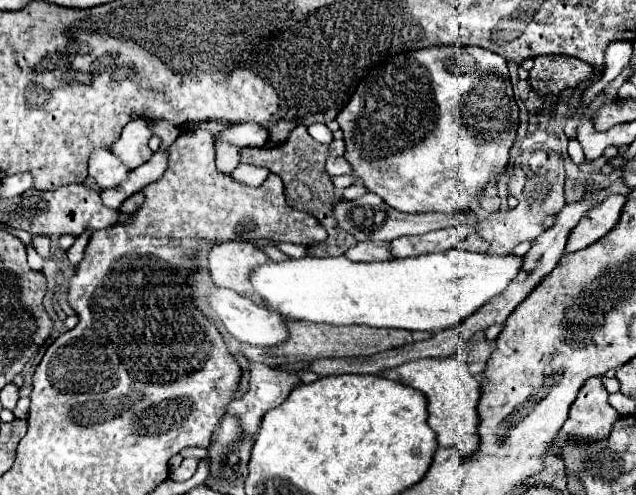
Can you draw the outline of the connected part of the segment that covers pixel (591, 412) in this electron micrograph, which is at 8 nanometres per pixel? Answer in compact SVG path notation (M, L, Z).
M589 378L581 386L575 402L571 404L569 418L563 424L563 430L559 430L559 438L555 438L555 442L549 446L549 454L561 458L561 452L563 452L563 446L567 444L567 438L575 440L575 442L599 442L599 440L607 438L611 434L611 426L619 420L619 414L617 414L615 408L609 406L607 396L609 396L609 392L603 388L601 380L599 378Z

